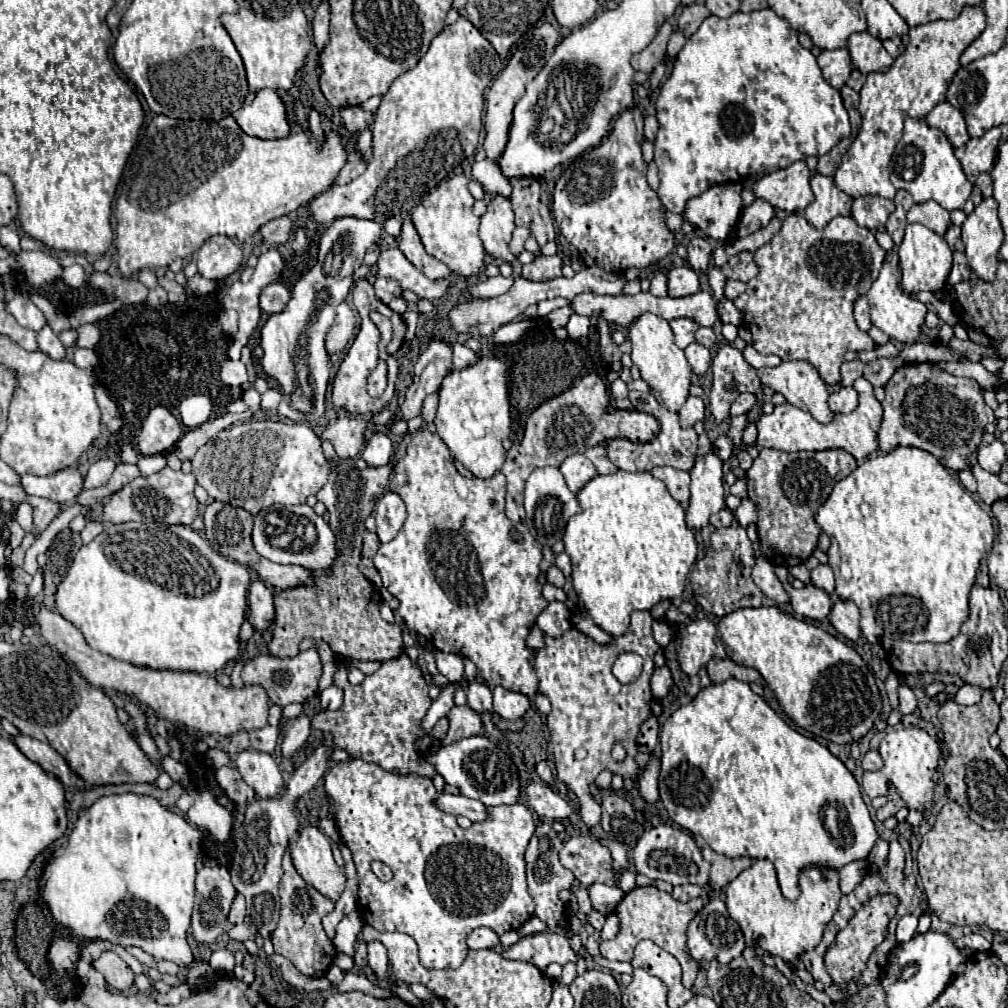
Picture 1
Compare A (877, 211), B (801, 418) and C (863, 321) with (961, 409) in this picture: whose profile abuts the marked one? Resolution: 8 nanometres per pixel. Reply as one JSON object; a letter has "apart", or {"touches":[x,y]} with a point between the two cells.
{"A":"apart","B":{"touches":[879,426]},"C":"apart"}

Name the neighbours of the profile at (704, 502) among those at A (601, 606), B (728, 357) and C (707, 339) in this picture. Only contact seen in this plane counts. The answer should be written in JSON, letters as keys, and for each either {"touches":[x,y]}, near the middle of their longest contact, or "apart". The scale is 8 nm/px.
{"A":{"touches":[687,523]},"B":"apart","C":"apart"}

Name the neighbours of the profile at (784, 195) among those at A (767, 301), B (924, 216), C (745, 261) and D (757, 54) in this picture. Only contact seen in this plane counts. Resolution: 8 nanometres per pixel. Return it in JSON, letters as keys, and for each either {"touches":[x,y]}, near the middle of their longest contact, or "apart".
{"A":{"touches":[792,212]},"B":"apart","C":"apart","D":{"touches":[780,168]}}

